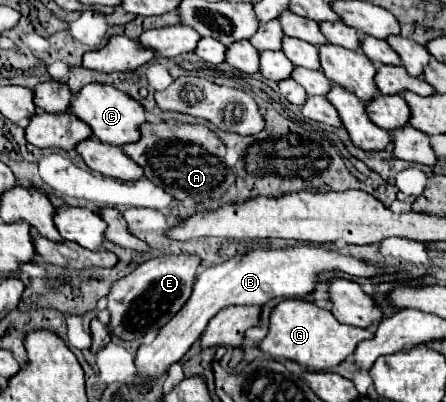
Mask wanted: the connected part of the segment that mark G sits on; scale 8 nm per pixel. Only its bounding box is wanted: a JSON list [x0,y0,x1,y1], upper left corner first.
[259,299,373,371]

